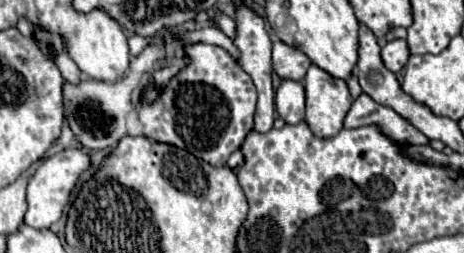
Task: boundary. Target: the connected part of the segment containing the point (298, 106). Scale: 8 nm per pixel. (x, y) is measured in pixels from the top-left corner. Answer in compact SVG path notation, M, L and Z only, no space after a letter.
M283 79L279 89L277 89L277 97L275 97L275 109L279 113L279 117L285 123L299 123L305 119L305 91L303 91L303 83L301 81L293 81L293 79Z

